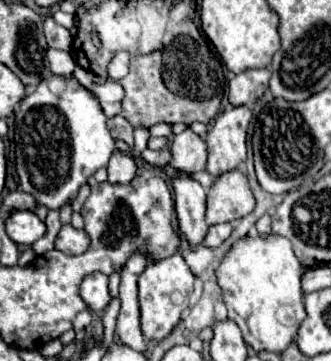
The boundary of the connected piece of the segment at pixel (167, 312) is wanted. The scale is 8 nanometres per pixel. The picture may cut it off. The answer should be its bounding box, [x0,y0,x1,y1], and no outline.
[138,252,194,340]

